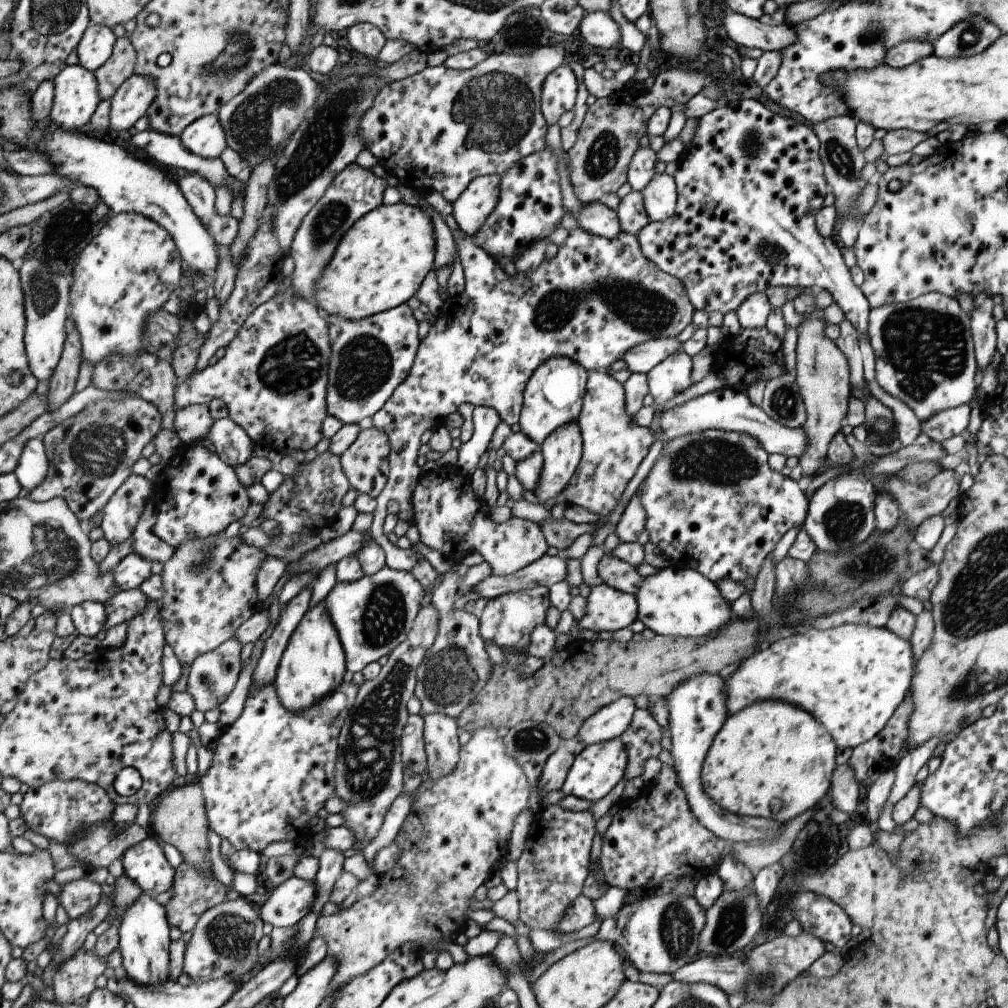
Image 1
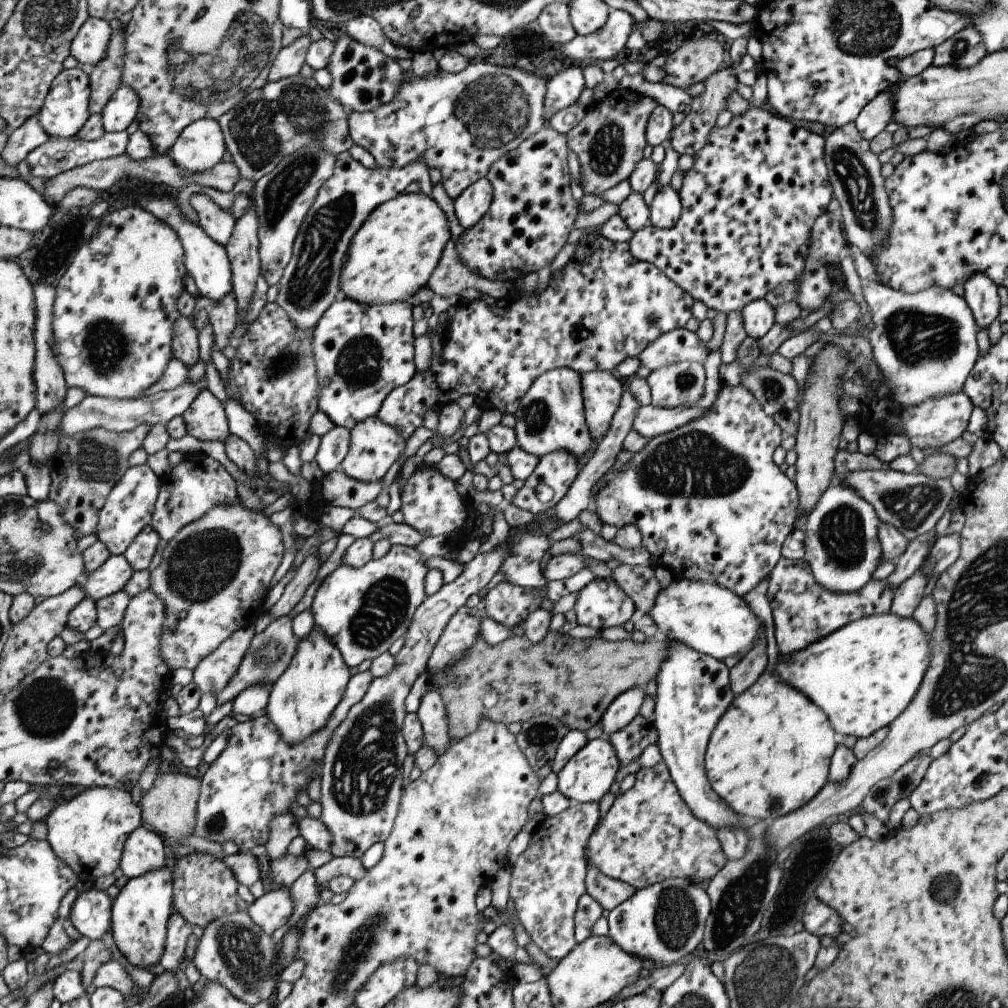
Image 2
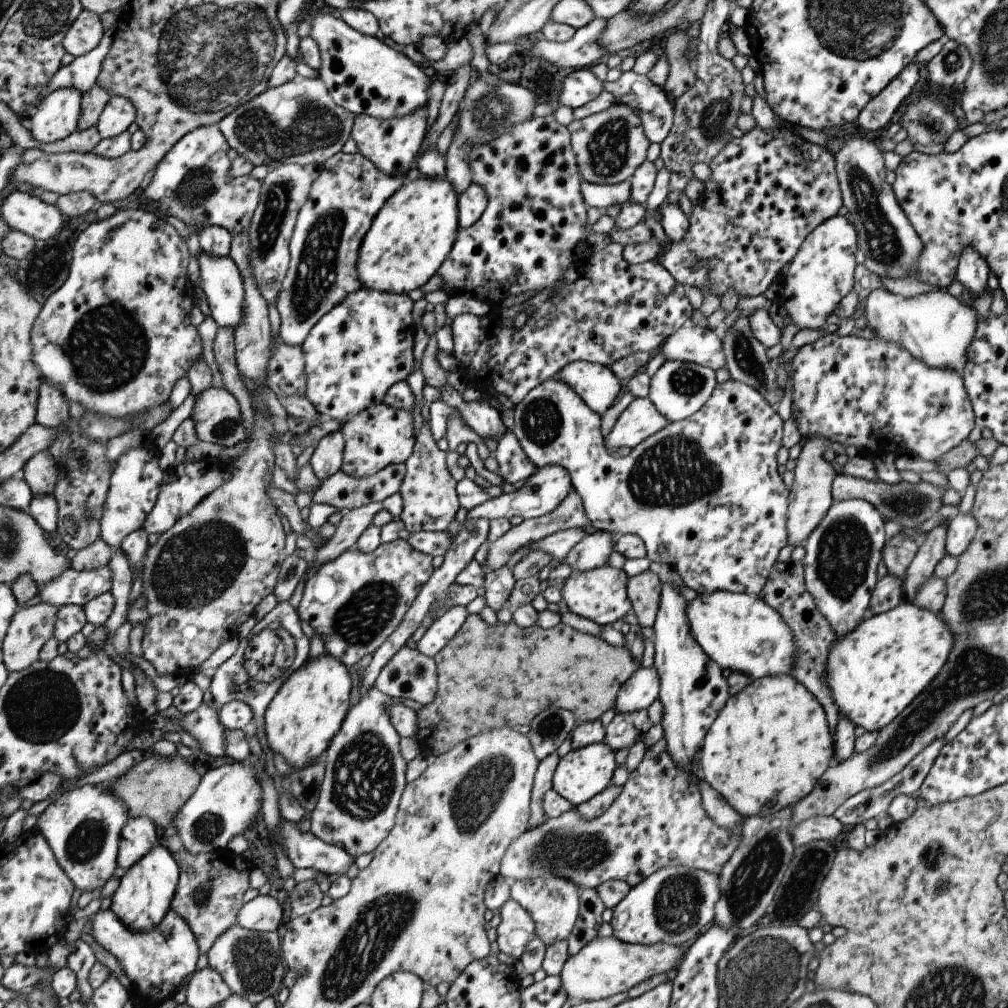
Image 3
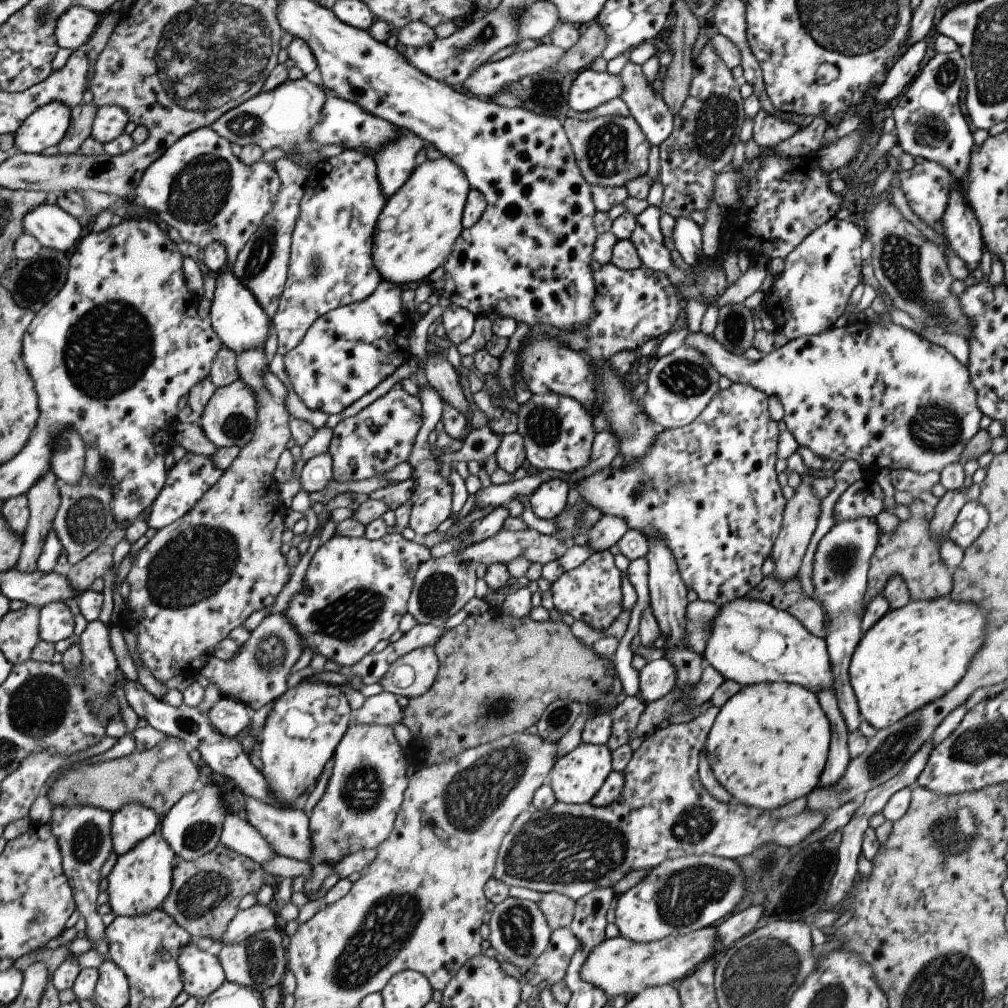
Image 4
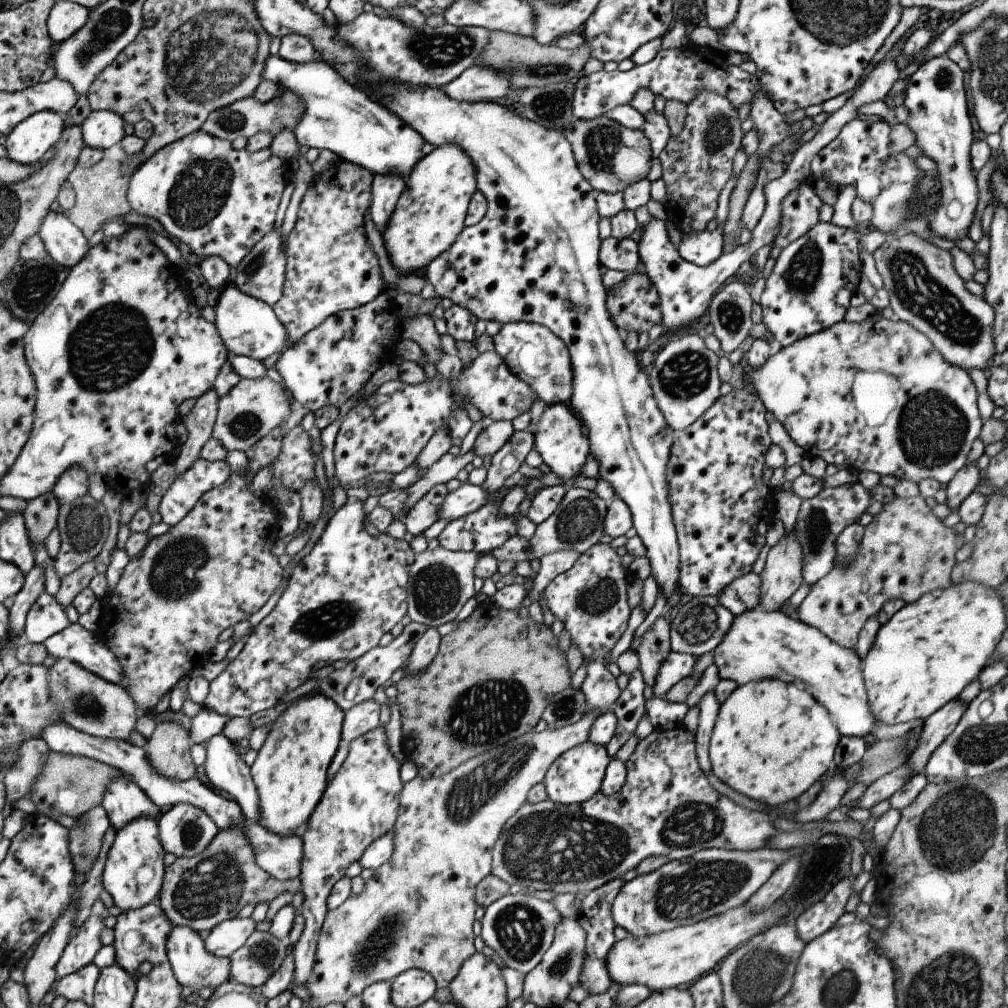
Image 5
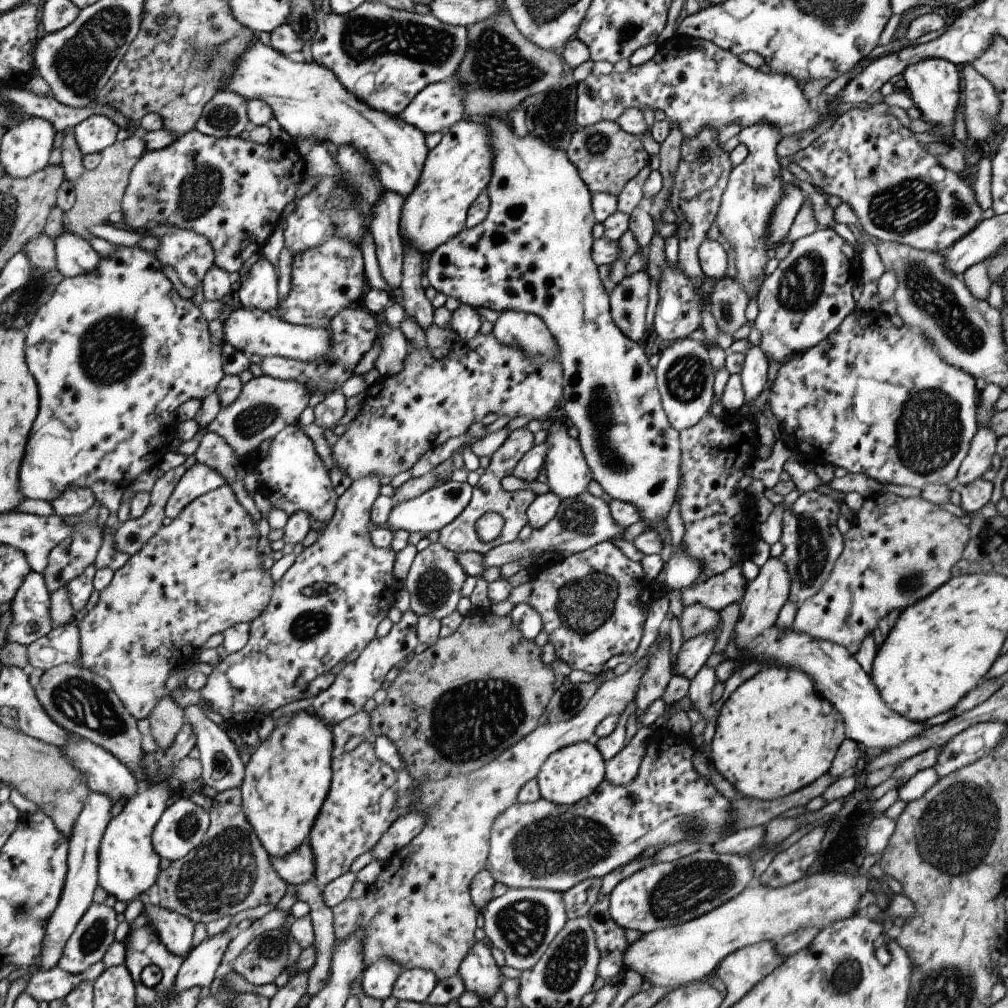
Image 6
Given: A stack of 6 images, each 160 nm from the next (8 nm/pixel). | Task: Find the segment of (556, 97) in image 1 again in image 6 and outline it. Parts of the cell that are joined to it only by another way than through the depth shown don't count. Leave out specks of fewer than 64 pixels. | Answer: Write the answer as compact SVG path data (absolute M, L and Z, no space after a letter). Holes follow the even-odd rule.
M674 32L672 37L657 46L657 52L655 52L654 56L647 60L647 62L644 62L639 66L630 65L630 67L622 73L615 72L614 70L606 75L593 75L592 73L589 73L583 80L581 80L581 82L576 83L574 121L577 123L578 127L586 127L587 125L592 125L599 121L614 121L626 108L636 108L641 110L643 106L647 106L647 108L650 108L653 111L661 110L661 112L664 112L664 115L666 116L665 118L669 122L675 123L685 137L692 137L703 127L715 127L719 132L719 130L723 129L730 122L739 122L743 128L747 125L758 123L759 121L767 121L768 125L773 125L776 129L779 129L779 132L782 134L782 138L784 138L784 136L789 136L790 134L810 129L812 126L817 124L817 121L822 119L819 117L816 108L813 108L812 110L811 102L812 101L805 100L802 89L799 88L799 84L797 84L796 80L790 75L771 73L769 71L761 70L760 68L752 69L750 66L747 66L737 60L737 57L734 54L720 49L715 43L705 41L703 39L685 37Z

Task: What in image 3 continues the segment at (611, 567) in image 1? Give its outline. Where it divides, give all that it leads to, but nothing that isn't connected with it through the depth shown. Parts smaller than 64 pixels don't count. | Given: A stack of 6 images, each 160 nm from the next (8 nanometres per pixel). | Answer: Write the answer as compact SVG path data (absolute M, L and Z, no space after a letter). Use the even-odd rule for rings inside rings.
M649 569L637 576L627 577L626 597L641 628L651 628L654 624L659 607L659 586L659 578Z

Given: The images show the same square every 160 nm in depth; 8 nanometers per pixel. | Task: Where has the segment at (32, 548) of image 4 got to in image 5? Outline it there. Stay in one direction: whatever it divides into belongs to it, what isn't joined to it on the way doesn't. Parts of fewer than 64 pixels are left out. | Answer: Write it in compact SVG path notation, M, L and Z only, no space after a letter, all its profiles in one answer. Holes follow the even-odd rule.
M54 490L27 502L23 513L32 548L45 544L51 532L58 528L60 505L60 500Z

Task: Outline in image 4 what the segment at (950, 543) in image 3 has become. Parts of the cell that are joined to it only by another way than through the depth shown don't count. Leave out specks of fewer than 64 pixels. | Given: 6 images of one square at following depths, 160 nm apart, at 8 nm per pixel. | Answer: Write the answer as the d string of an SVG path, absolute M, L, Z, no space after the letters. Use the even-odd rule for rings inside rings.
M967 501L959 509L947 538L959 548L966 549L987 526L988 514L981 503Z

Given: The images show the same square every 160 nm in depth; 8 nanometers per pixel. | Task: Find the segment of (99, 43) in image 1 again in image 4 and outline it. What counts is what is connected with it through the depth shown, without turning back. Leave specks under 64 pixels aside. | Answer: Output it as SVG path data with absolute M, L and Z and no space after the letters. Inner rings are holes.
M73 4L59 19L56 26L58 43L69 50L79 49L92 36L93 28L97 26L97 16L93 11L78 7Z

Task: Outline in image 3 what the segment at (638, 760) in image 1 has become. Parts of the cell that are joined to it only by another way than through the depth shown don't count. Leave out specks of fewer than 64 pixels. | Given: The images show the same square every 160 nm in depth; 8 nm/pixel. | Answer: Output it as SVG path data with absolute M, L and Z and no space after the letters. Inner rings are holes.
M645 709L636 712L616 712L613 720L604 728L603 742L613 752L630 748L651 726Z

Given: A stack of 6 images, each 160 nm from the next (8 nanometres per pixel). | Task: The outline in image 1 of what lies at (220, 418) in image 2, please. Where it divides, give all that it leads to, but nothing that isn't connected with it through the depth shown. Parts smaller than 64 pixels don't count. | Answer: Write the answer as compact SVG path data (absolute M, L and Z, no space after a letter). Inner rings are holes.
M189 405L175 410L172 430L182 444L206 438L212 425L208 405Z

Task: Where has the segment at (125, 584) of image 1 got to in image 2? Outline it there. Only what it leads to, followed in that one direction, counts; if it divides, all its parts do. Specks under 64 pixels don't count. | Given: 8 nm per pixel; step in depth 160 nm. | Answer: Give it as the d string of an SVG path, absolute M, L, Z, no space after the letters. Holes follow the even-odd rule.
M110 554L99 568L83 574L78 584L84 588L86 597L96 601L121 591L133 573L123 555Z

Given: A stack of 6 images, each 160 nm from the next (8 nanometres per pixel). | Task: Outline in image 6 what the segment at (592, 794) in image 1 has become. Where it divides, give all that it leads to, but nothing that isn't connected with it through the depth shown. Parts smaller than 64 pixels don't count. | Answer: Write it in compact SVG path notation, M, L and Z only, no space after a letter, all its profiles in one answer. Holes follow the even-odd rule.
M594 742L571 743L550 754L540 766L535 780L540 798L556 805L570 805L586 796L604 779L604 761Z

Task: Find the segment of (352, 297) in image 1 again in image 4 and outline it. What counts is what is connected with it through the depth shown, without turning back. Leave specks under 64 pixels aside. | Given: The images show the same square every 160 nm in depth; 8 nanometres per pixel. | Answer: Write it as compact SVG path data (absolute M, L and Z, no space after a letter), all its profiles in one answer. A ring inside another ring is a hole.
M445 156L425 161L412 170L409 178L385 201L376 218L372 236L372 262L381 280L397 286L418 283L447 260L455 239L463 229L461 217L470 189L463 171Z

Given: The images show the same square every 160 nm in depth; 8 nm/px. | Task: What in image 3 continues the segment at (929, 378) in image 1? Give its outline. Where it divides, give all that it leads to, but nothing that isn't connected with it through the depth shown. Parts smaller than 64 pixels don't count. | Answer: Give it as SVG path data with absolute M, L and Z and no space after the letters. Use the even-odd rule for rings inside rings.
M875 288L865 298L865 324L879 340L889 340L907 350L915 360L923 360L929 368L949 368L961 374L965 354L975 332L976 311L947 292L931 290L911 298Z

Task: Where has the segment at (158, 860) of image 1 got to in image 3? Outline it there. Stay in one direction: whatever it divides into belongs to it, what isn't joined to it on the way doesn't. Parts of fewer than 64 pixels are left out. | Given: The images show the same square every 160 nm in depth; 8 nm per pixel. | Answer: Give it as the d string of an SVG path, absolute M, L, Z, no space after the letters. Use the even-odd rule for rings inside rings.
M145 816L128 818L123 824L117 844L116 866L130 867L156 844L155 826Z

